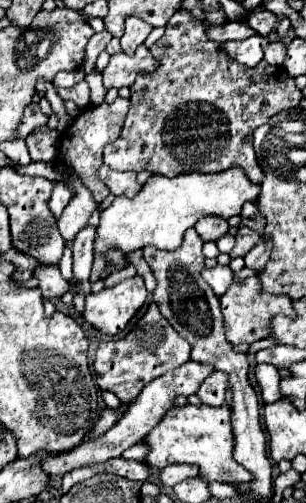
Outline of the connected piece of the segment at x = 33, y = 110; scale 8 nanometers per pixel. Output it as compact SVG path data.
M29 104L25 114L23 114L23 120L21 120L21 126L17 128L17 138L27 138L35 128L41 128L47 124L47 116L39 110L39 104Z

